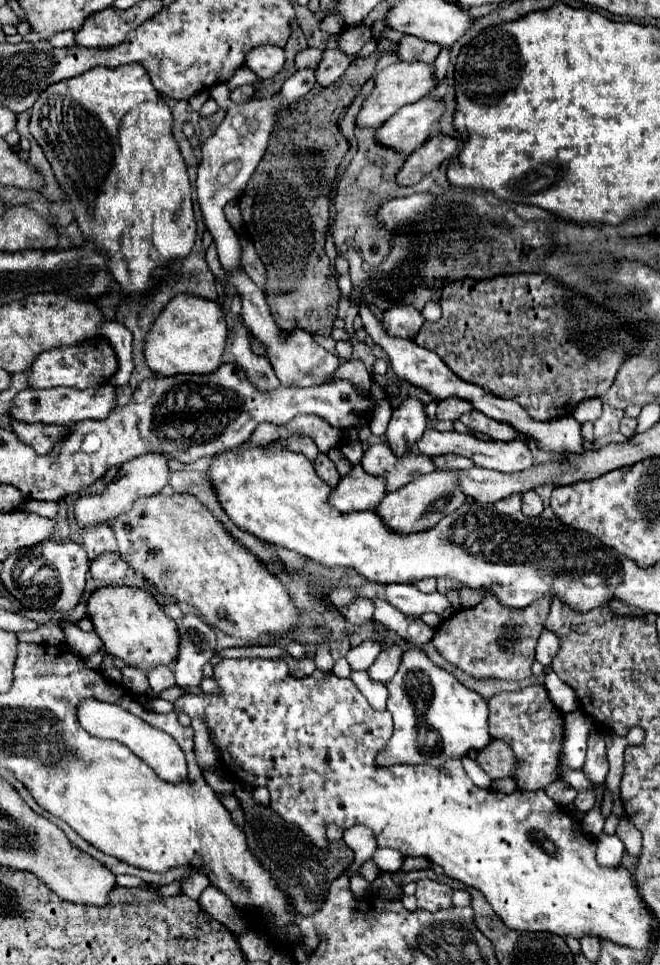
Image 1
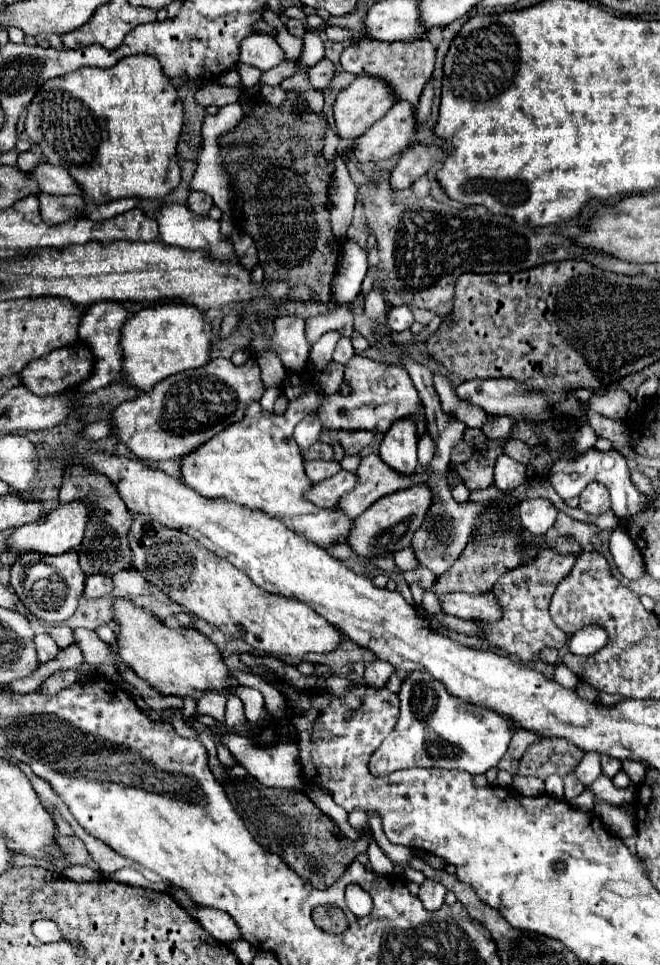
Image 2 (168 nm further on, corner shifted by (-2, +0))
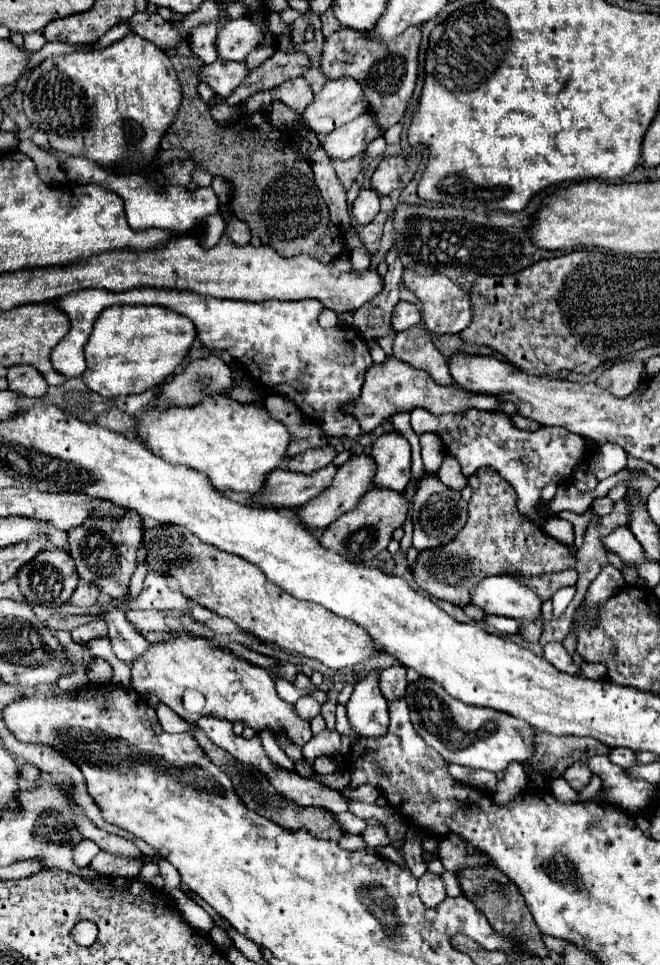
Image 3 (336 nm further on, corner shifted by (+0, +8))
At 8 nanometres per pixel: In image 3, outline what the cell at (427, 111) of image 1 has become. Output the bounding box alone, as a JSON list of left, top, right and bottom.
[321,114,383,160]

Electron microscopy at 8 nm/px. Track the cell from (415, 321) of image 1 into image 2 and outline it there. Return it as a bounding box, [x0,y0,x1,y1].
[389,306,413,332]

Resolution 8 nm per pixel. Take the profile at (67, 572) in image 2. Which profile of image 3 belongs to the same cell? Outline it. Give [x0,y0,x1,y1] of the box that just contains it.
[17,550,79,608]

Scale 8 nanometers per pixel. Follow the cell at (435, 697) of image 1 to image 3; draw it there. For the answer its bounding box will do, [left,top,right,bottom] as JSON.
[405,676,535,772]

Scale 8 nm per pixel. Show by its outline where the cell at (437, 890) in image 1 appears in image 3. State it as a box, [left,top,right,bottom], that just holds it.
[417,872,447,908]

